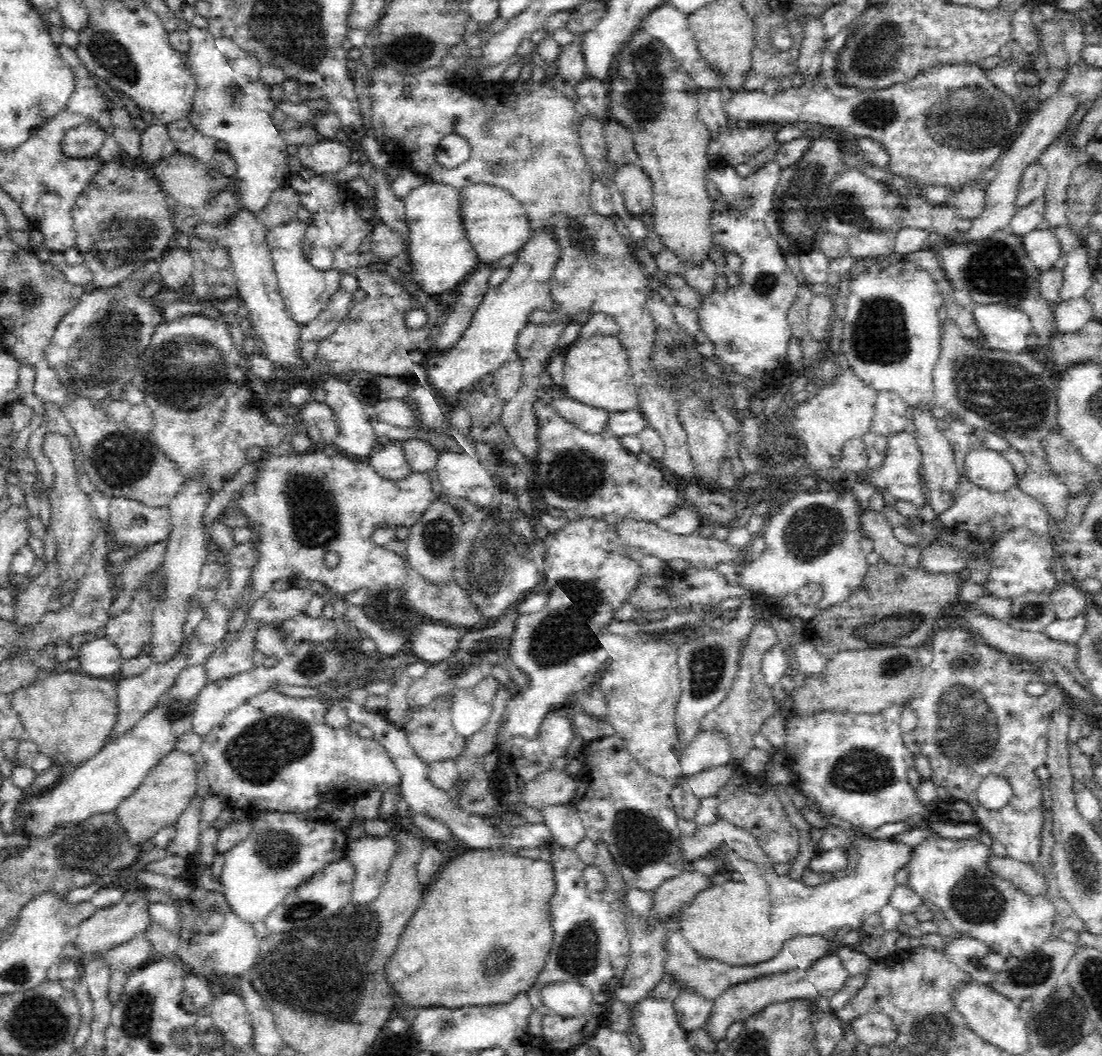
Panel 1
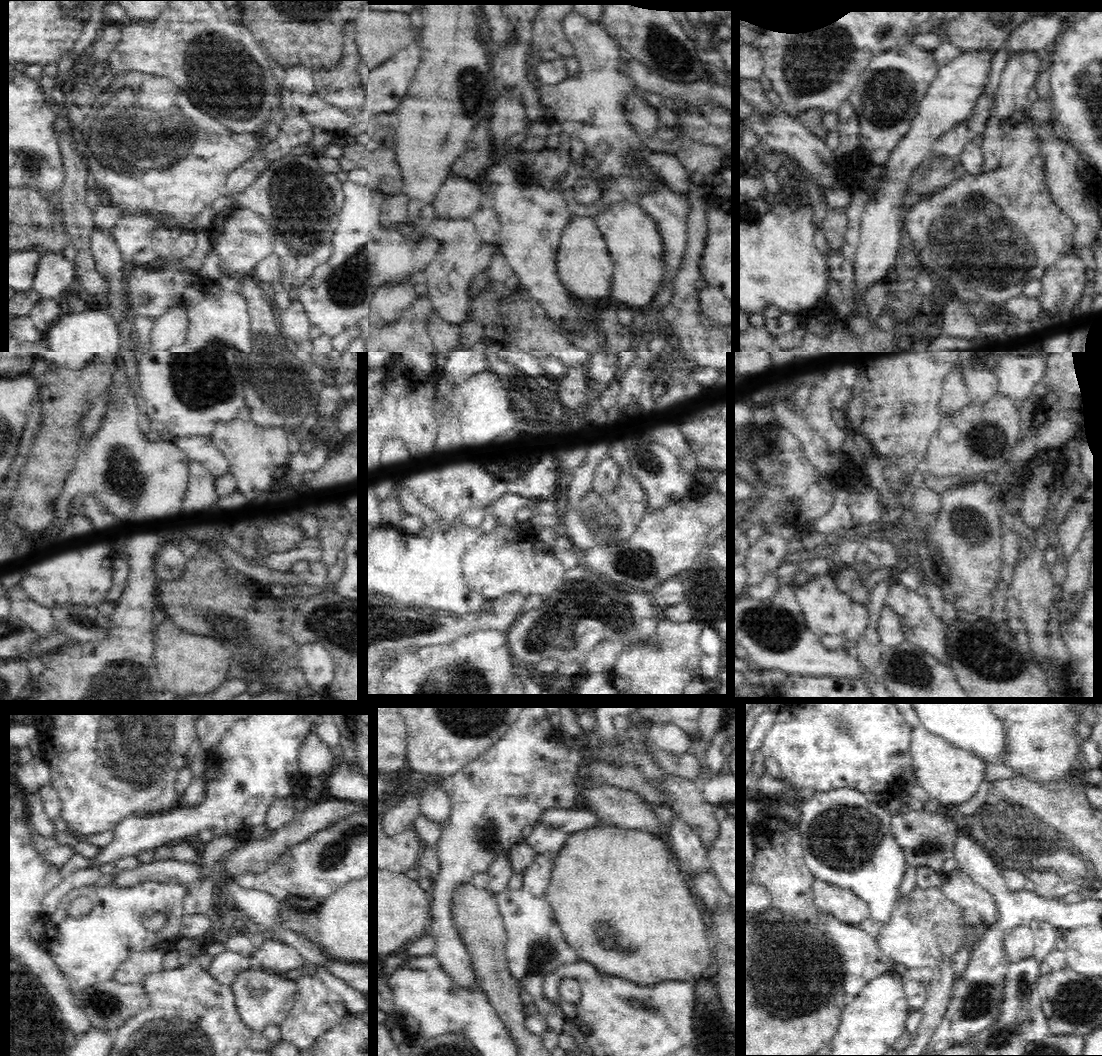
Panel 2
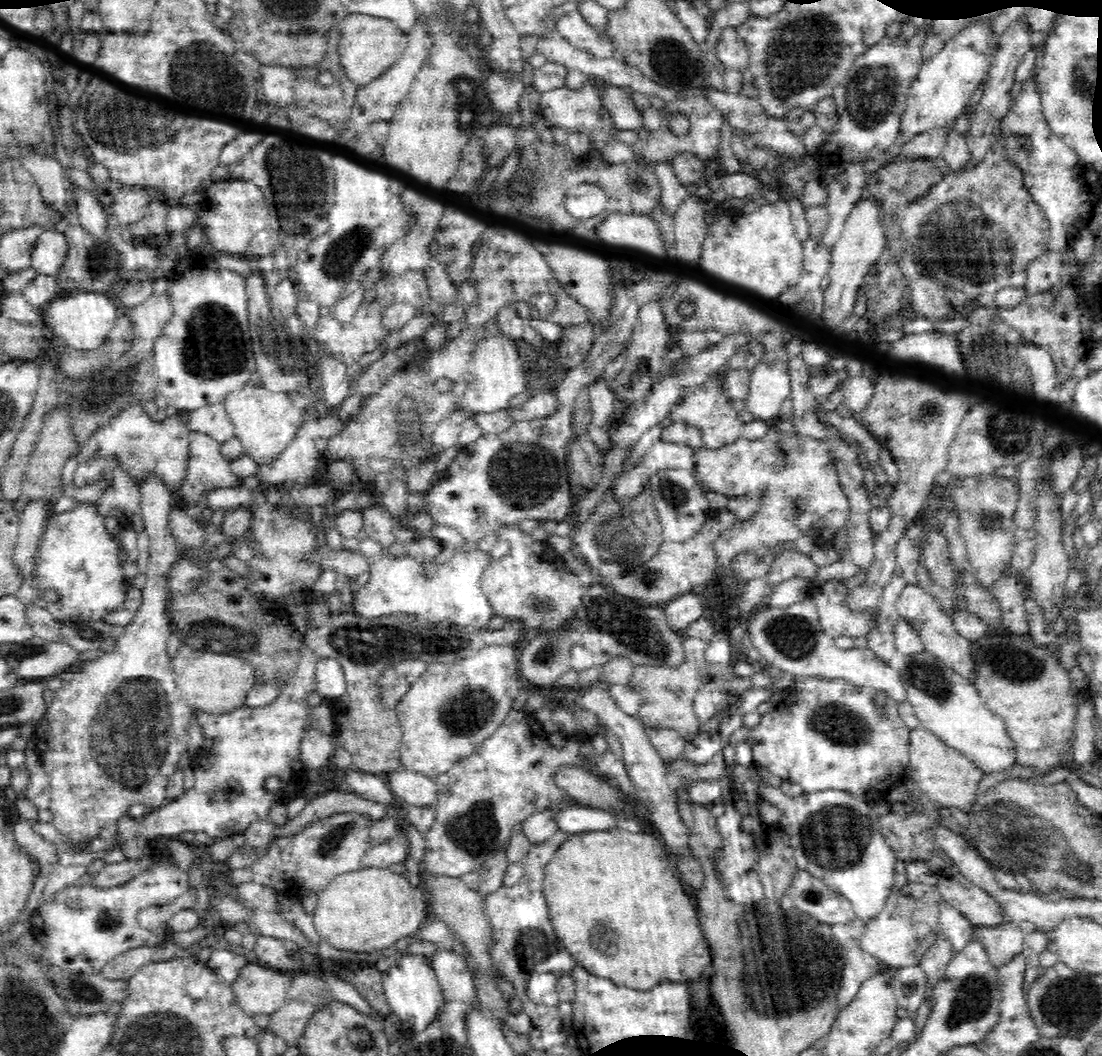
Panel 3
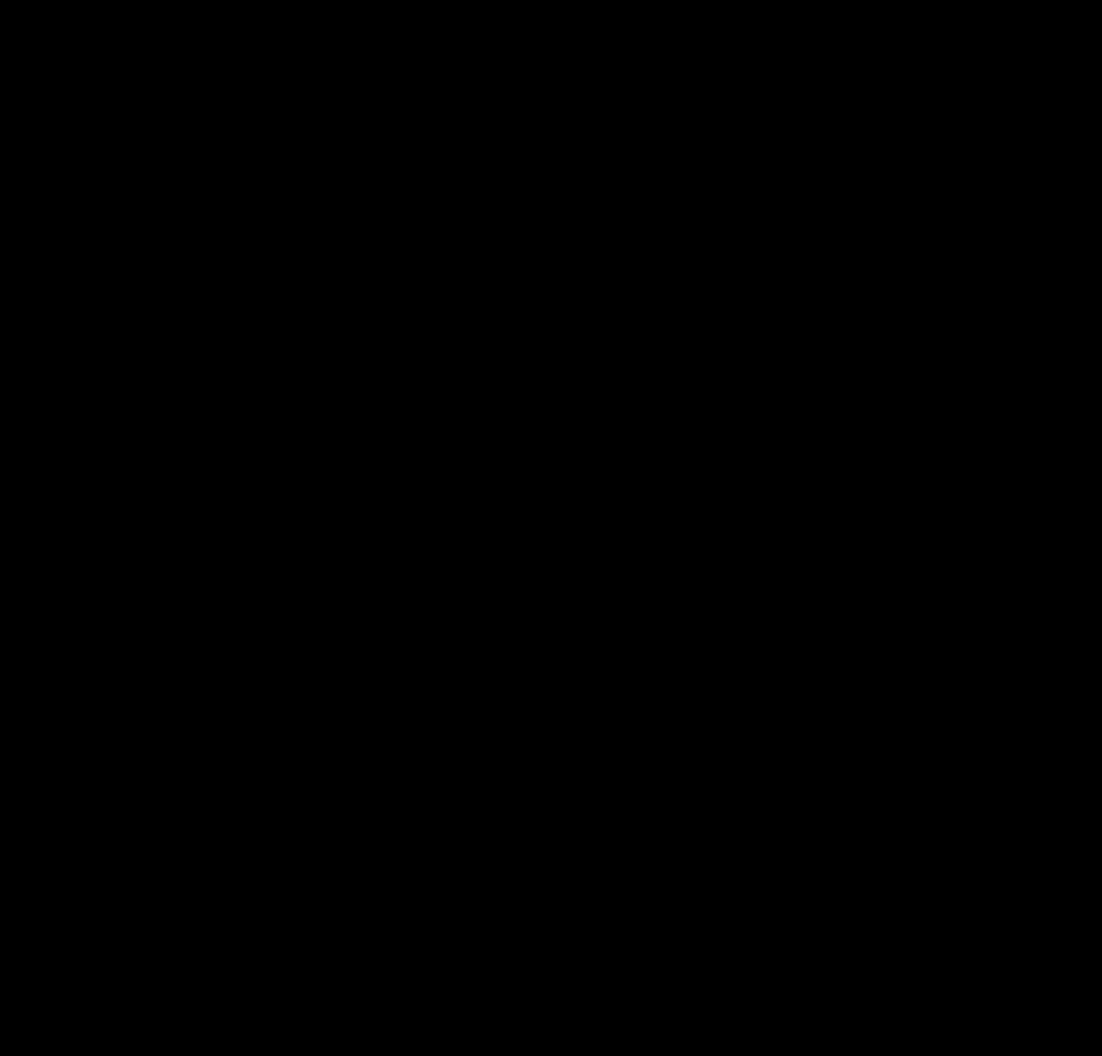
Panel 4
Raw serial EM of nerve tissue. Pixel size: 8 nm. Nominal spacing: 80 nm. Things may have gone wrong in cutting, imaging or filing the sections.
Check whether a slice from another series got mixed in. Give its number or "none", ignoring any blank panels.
none

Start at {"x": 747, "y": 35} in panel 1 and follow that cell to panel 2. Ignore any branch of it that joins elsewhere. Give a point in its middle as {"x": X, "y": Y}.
{"x": 370, "y": 37}

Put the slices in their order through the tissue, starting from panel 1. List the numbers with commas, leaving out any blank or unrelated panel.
1, 3, 2

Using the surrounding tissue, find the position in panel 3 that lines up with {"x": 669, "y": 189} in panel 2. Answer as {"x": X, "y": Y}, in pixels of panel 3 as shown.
{"x": 662, "y": 194}

